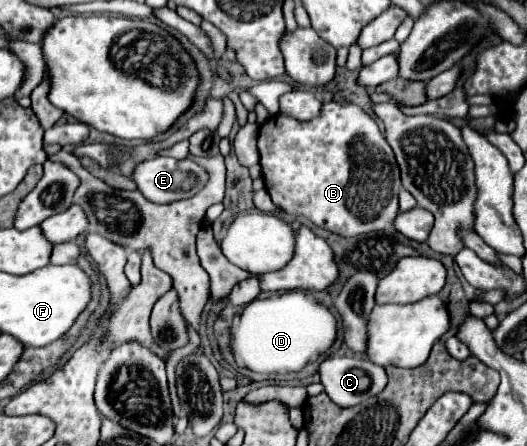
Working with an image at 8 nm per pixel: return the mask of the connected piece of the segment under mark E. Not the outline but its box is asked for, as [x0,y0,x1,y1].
[134,156,208,204]

